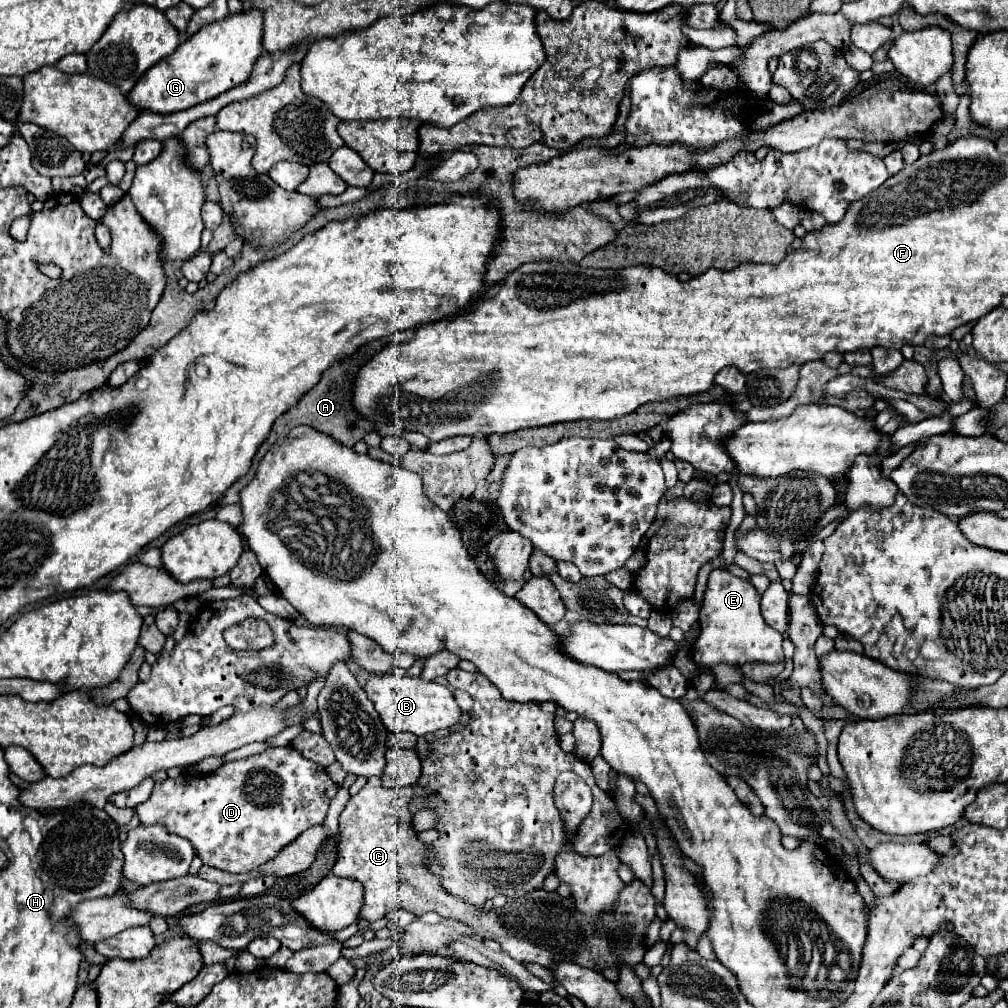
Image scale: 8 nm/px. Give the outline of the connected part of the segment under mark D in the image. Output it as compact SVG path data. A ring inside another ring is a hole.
M285 746L285 748L271 748L271 750L267 750L267 752L261 752L261 754L243 758L243 760L229 762L229 764L217 768L213 774L181 774L181 776L175 778L175 780L167 778L167 780L163 780L161 784L157 784L157 786L153 788L149 800L143 802L143 804L139 804L139 806L135 808L135 812L137 812L139 820L141 820L141 824L145 824L145 826L149 826L149 824L161 824L161 826L165 826L171 834L177 834L177 836L181 836L181 838L187 838L187 840L193 844L193 848L197 850L197 854L203 858L203 864L209 864L209 866L219 868L219 870L225 870L225 872L247 872L247 870L251 870L251 868L261 866L261 862L271 860L283 846L287 846L289 842L293 842L299 834L303 834L303 832L309 830L311 826L323 824L323 820L325 820L325 816L327 816L327 810L329 810L329 802L333 800L333 796L337 794L337 790L339 790L339 786L329 778L329 774L325 772L323 766L319 766L319 764L307 760L307 758L301 758L299 752L295 752L291 746Z

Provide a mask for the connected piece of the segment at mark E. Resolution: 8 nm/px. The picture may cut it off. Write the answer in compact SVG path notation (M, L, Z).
M715 568L709 574L707 592L699 616L701 634L693 646L693 660L699 668L709 670L713 674L713 668L719 664L741 668L743 664L751 662L777 664L785 660L781 646L783 636L765 624L759 600L761 596L749 580L741 580L725 568Z

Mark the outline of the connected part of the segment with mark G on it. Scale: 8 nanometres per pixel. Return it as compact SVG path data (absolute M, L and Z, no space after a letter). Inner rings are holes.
M261 12L229 14L221 24L209 24L187 38L179 48L157 62L129 92L129 104L155 114L173 114L211 100L221 92L245 82L255 58L261 54Z

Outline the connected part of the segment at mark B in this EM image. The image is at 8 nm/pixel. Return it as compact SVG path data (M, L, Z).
M373 674L367 680L365 692L375 704L381 720L391 732L413 732L423 736L427 732L449 730L461 722L461 708L455 702L451 690L439 682L427 682L421 678L409 678L405 674Z

